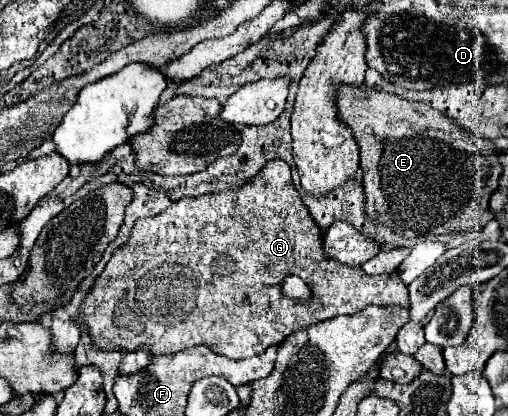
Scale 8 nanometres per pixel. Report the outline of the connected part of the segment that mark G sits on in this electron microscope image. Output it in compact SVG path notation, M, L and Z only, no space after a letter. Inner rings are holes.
M272 160L240 188L198 198L180 198L162 214L136 220L126 248L118 248L110 258L86 302L80 306L80 316L96 348L130 352L140 346L152 346L156 354L176 354L192 346L208 346L214 354L242 360L262 354L268 346L280 344L292 332L304 330L320 320L356 314L370 304L410 306L408 286L400 280L398 272L368 276L360 266L346 266L328 258L322 246L322 230L294 188L290 166L284 160ZM290 274L308 284L312 290L308 300L288 298L282 292L282 282Z

